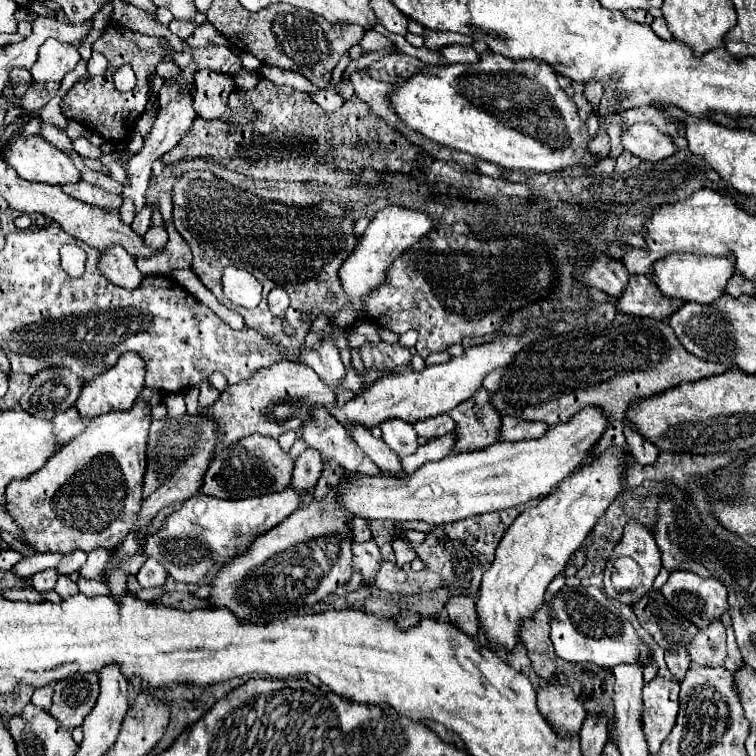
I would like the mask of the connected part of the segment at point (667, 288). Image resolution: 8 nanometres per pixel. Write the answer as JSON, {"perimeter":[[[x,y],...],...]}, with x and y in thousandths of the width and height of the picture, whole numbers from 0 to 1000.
{"perimeter":[[[890,336],[864,349],[861,370],[882,394],[901,394],[925,402],[940,402],[959,386],[964,368],[970,365],[970,344],[959,339],[919,339],[919,336]]]}

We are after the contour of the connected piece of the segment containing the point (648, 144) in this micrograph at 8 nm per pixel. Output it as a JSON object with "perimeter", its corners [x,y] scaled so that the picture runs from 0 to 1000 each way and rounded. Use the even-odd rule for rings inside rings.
{"perimeter":[[[840,164],[827,172],[824,193],[853,214],[872,214],[896,201],[888,180],[872,175],[864,164]]]}

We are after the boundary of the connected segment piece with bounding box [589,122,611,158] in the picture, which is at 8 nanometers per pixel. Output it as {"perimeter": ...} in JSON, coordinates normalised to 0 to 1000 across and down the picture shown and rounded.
{"perimeter":[[[795,161],[795,167],[792,167],[790,180],[779,188],[779,198],[782,198],[787,206],[792,206],[792,209],[800,209],[800,206],[806,204],[808,193],[806,193],[806,180],[803,180],[803,175],[800,175],[798,161]]]}

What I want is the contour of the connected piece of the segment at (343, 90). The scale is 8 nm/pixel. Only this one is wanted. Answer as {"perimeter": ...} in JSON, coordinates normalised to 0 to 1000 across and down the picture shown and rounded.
{"perimeter":[[[454,99],[450,106],[442,112],[442,118],[448,123],[456,132],[464,130],[468,124],[468,116],[463,103],[458,107],[454,107]]]}

